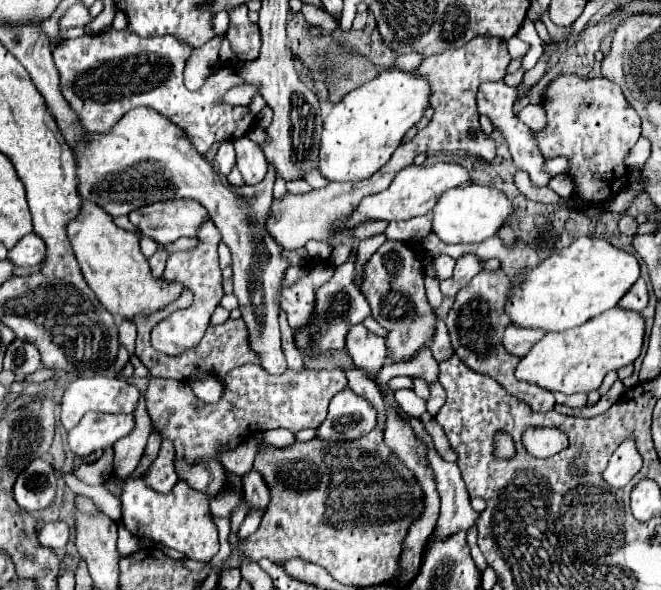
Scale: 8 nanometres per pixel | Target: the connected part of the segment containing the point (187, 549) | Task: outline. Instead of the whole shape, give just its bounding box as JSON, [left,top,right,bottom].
[121,478,219,562]

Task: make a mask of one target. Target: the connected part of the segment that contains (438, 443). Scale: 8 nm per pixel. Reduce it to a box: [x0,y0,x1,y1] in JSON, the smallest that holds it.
[425,420,457,462]

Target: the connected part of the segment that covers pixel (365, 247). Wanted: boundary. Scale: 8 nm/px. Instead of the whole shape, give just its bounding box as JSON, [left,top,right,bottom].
[355,234,385,286]

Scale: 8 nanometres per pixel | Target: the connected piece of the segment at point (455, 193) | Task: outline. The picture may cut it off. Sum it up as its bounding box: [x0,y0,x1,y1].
[431,184,511,244]

